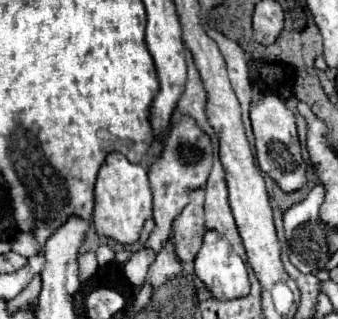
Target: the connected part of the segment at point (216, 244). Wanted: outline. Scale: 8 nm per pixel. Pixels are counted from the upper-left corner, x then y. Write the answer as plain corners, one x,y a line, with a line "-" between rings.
206,230
204,244
194,260
194,272
218,300
234,300
250,292
242,258
216,230

